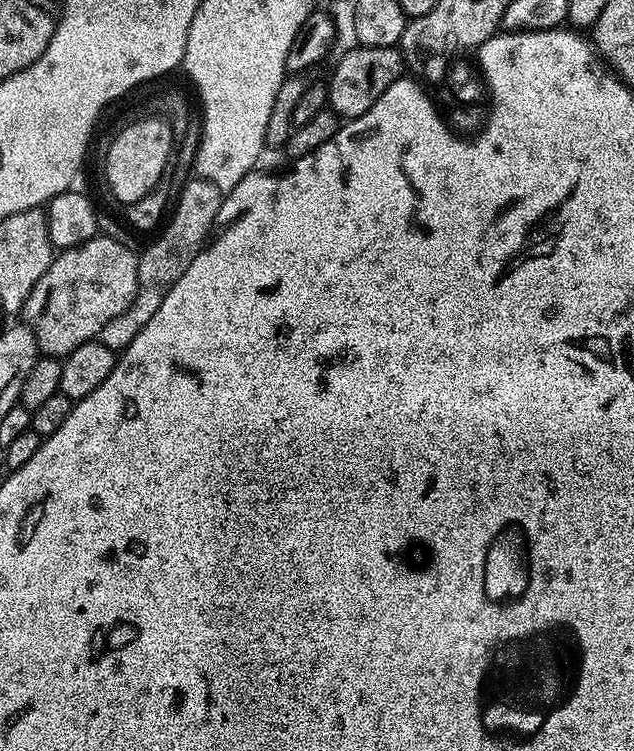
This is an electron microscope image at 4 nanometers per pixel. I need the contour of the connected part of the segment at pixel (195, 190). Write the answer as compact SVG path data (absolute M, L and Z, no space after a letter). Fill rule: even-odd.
M192 178L181 190L180 197L177 200L175 197L174 207L162 231L155 237L157 240L144 253L139 253L138 290L134 294L134 302L130 302L130 306L122 310L118 318L110 318L110 322L102 326L98 338L109 350L117 354L123 352L126 346L130 346L130 342L134 342L134 338L138 338L142 326L146 326L146 322L154 318L158 306L162 306L162 298L170 294L170 286L174 286L174 282L178 282L178 278L186 274L186 266L194 262L201 248L205 247L206 241L213 235L212 227L217 227L218 224L221 199L222 193L218 186L199 178Z

